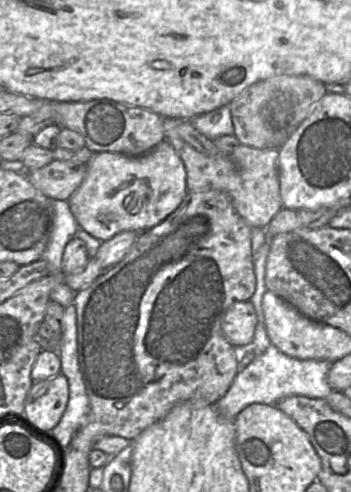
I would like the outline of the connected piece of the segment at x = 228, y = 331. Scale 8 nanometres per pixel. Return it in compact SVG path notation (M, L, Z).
M250 300L234 302L225 313L221 329L224 336L236 347L251 347L256 325L257 312Z

